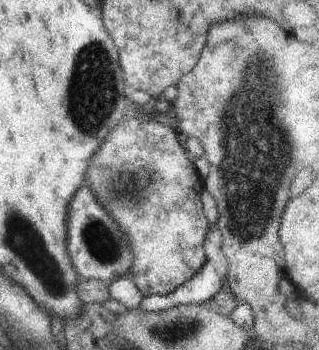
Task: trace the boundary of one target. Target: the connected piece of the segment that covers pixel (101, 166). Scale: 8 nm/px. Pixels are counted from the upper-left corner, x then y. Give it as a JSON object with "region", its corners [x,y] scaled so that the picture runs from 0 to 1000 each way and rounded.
{"region":[[[414,334],[408,340],[392,337],[332,389],[335,397],[310,420],[310,431],[285,449],[285,477],[279,477],[273,511],[266,511],[266,529],[279,534],[292,560],[320,583],[323,597],[348,614],[348,626],[367,631],[364,643],[382,657],[389,677],[401,686],[401,700],[414,717],[414,751],[401,777],[404,791],[451,849],[480,846],[483,840],[524,846],[549,826],[567,820],[574,809],[596,803],[646,757],[636,700],[658,677],[655,666],[671,657],[671,649],[646,626],[627,574],[627,554],[639,543],[636,514],[614,489],[608,454],[580,431],[577,417],[558,406],[555,383],[530,360],[508,357],[483,343],[461,340],[455,351],[442,351],[442,346]]]}

